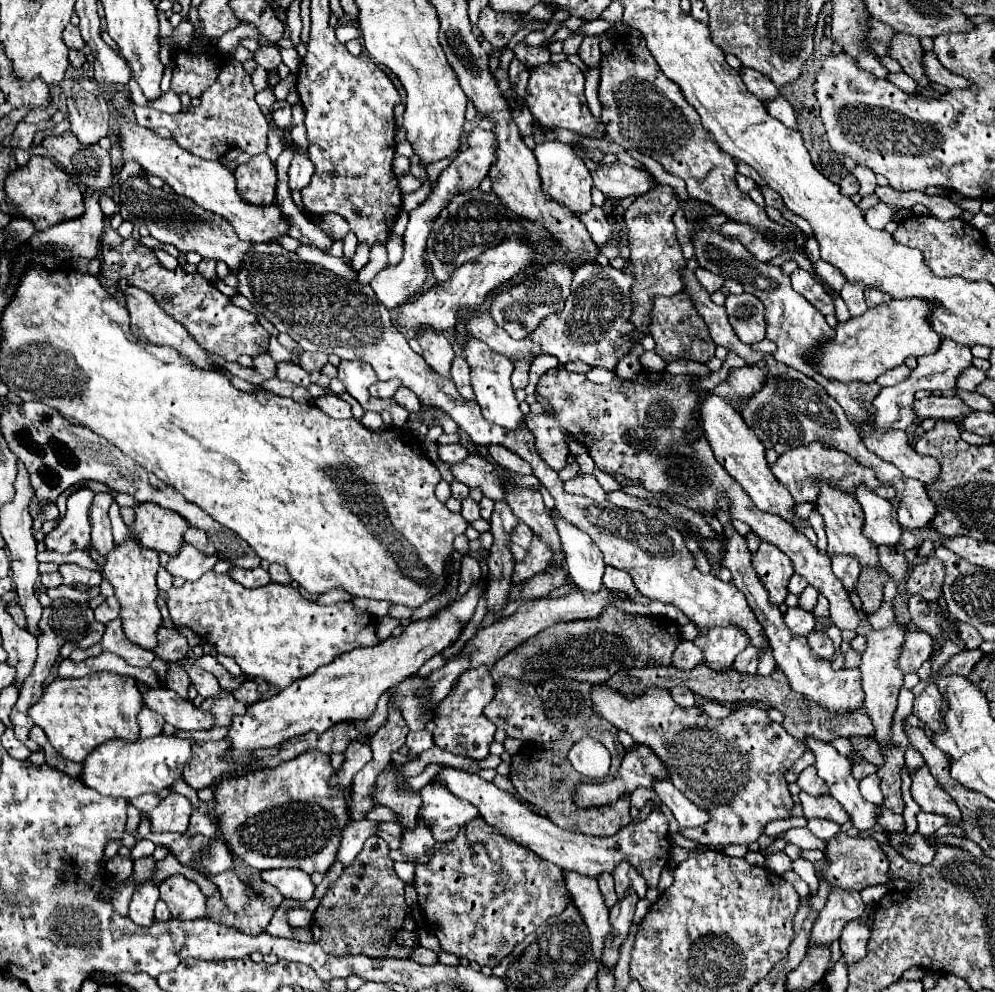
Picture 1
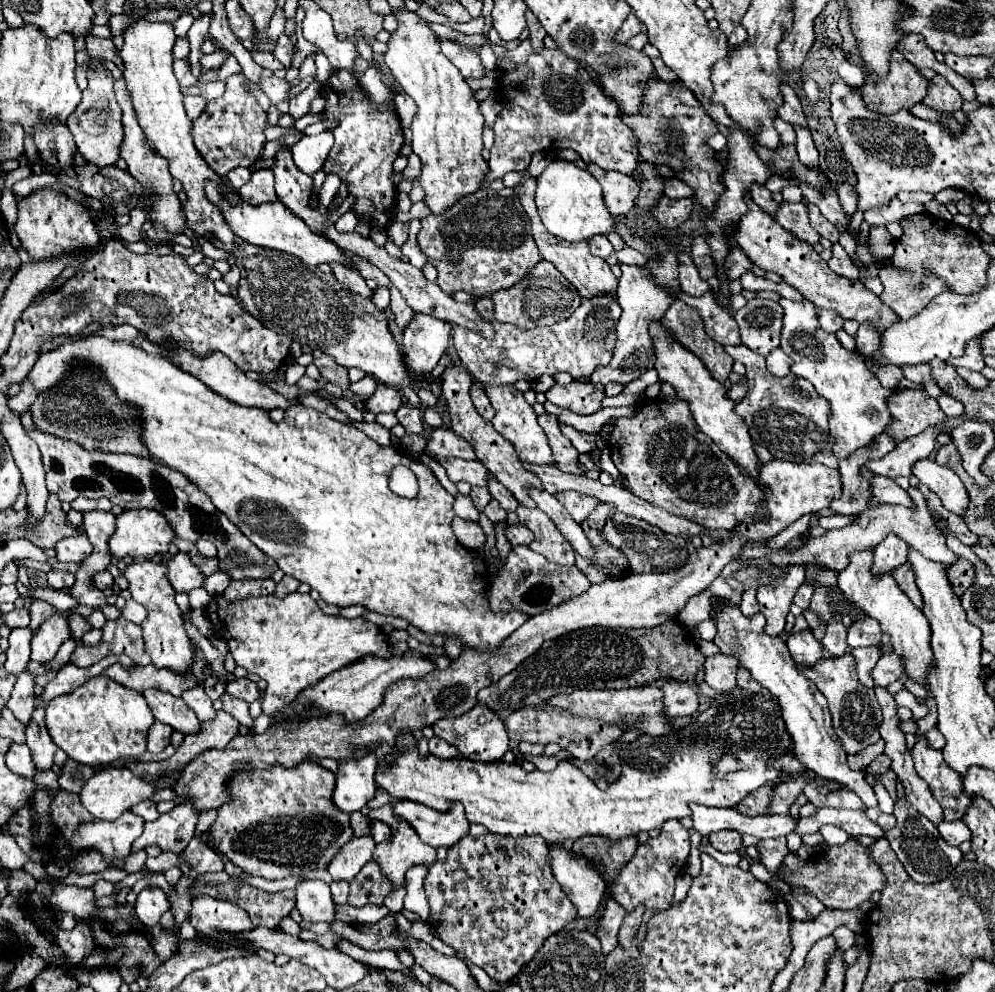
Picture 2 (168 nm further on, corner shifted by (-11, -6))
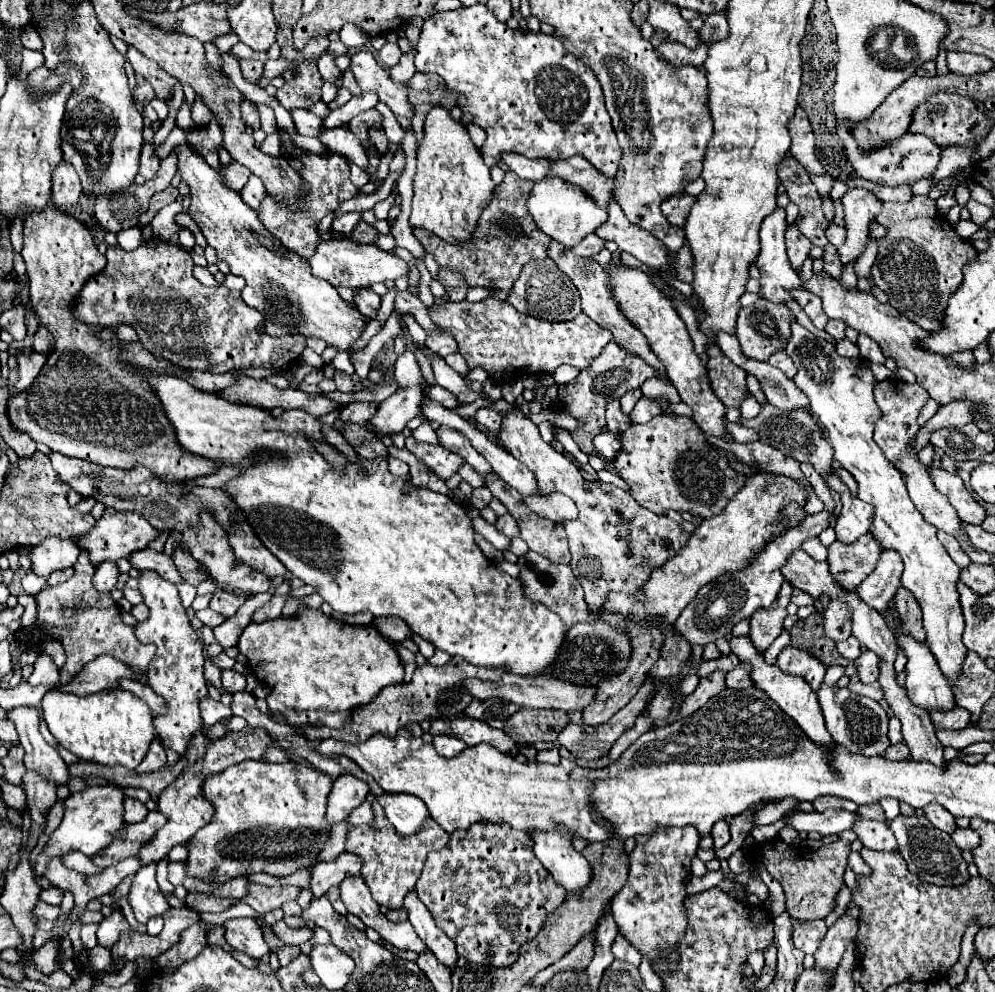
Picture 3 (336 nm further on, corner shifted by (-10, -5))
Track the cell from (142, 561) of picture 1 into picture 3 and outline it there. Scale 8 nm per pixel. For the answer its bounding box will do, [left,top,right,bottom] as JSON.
[135,570,207,754]

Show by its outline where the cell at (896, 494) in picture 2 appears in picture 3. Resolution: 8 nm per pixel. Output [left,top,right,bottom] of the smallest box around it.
[785,320,967,682]

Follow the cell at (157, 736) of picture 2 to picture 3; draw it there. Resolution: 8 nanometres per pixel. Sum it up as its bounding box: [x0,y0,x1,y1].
[135,738,167,772]

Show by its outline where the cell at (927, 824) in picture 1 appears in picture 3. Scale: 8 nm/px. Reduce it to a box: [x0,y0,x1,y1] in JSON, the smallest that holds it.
[951,828,979,850]

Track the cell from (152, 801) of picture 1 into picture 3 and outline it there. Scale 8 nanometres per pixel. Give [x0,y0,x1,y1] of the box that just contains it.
[125,798,149,824]

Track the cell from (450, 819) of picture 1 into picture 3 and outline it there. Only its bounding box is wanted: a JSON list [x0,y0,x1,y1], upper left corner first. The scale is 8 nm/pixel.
[377,794,429,836]

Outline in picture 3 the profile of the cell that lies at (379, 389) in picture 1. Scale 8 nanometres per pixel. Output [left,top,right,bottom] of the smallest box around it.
[335,402,377,430]

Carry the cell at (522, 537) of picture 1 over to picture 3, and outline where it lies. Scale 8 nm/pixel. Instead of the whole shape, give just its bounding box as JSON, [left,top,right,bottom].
[497,514,519,538]

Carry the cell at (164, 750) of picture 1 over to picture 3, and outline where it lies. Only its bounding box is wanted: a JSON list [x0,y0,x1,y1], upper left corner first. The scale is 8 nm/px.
[35,782,125,874]

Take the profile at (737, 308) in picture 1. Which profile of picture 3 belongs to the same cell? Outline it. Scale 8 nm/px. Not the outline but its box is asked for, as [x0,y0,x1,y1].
[735,298,795,360]

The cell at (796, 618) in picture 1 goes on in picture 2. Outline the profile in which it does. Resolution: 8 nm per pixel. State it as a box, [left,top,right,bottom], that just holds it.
[786,631,822,667]

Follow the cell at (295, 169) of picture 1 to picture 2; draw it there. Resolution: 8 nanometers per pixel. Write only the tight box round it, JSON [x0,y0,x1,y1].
[292,131,332,175]

